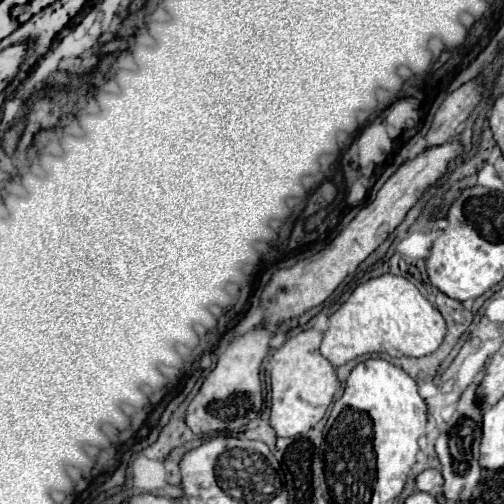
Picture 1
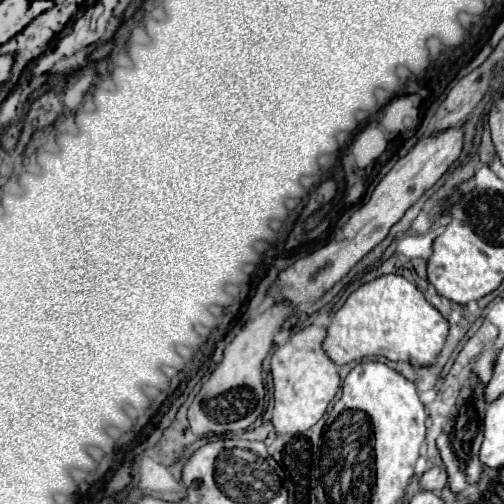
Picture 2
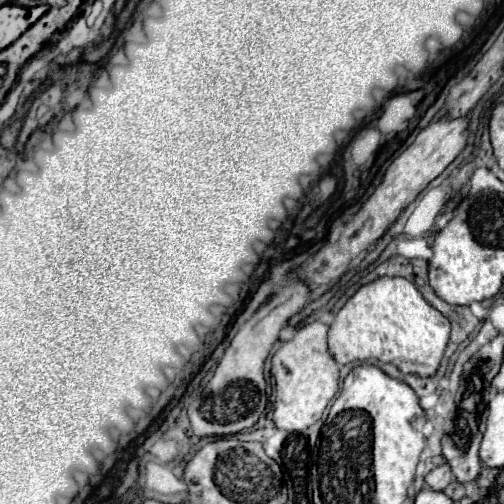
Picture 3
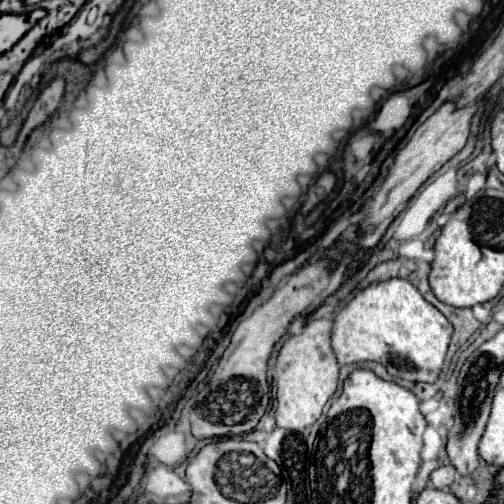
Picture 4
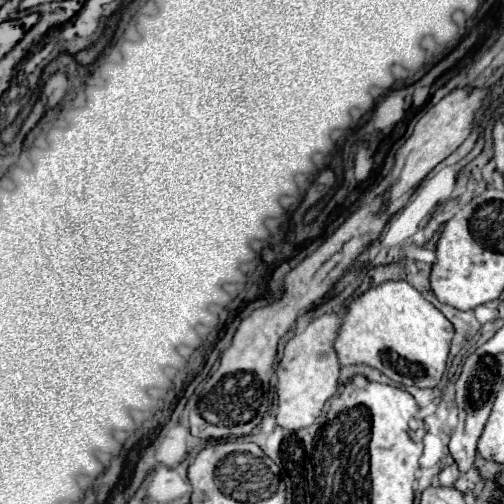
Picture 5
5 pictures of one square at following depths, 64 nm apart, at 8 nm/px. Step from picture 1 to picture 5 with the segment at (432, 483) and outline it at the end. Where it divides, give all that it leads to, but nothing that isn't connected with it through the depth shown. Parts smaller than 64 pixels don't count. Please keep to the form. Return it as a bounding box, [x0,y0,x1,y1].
[438,464,460,486]

